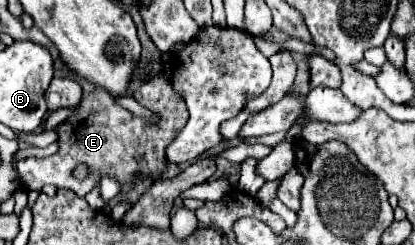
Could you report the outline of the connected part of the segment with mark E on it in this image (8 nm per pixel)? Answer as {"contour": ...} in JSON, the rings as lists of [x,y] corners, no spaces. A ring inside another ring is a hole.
{"contour":[[[159,75],[145,83],[133,95],[141,107],[159,115],[157,123],[147,123],[143,117],[133,115],[131,111],[113,103],[113,97],[97,87],[93,93],[87,93],[81,101],[81,107],[57,127],[59,133],[59,153],[45,159],[23,159],[19,161],[19,175],[21,183],[29,191],[39,191],[43,185],[55,185],[63,189],[71,189],[77,195],[85,197],[97,177],[117,177],[121,181],[121,189],[125,191],[129,183],[139,177],[147,175],[151,179],[159,179],[159,173],[165,171],[165,147],[173,141],[177,129],[185,125],[187,111],[185,101],[173,91],[165,75]],[[77,165],[85,165],[89,175],[85,179],[77,179],[73,175]]]}

